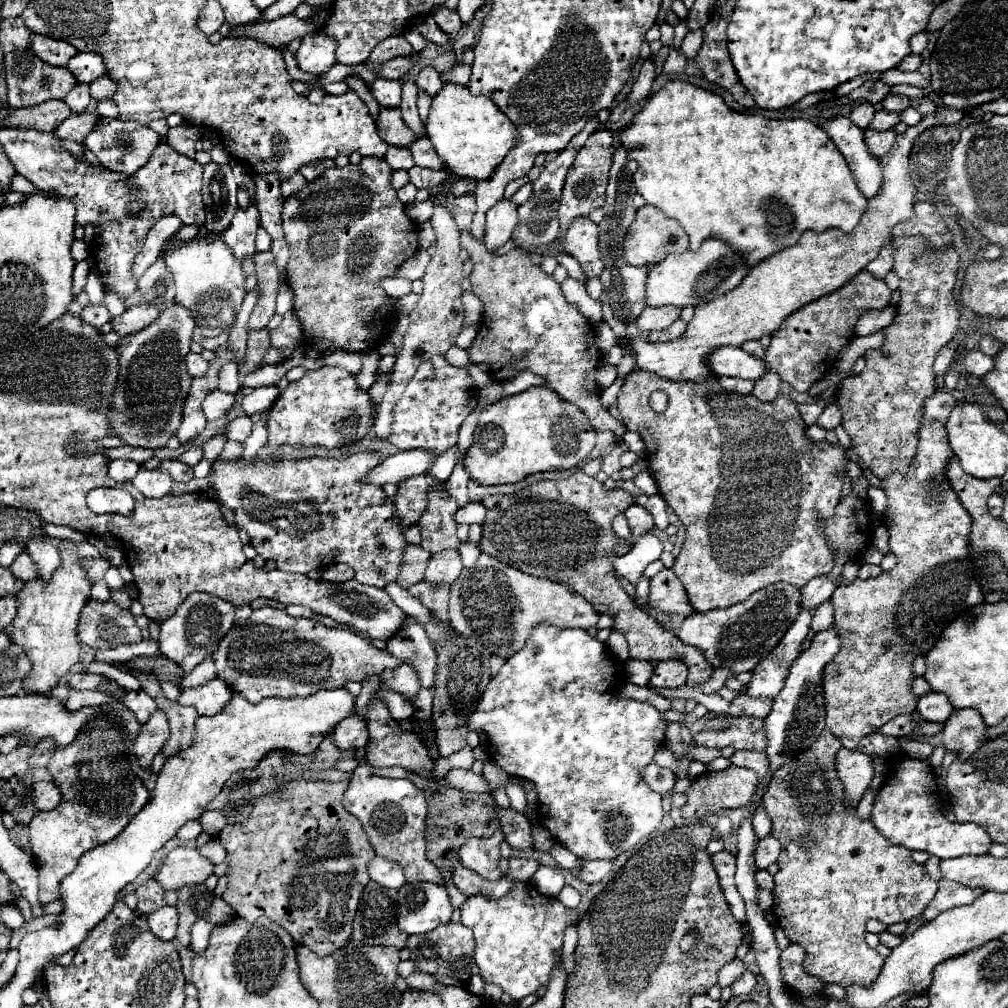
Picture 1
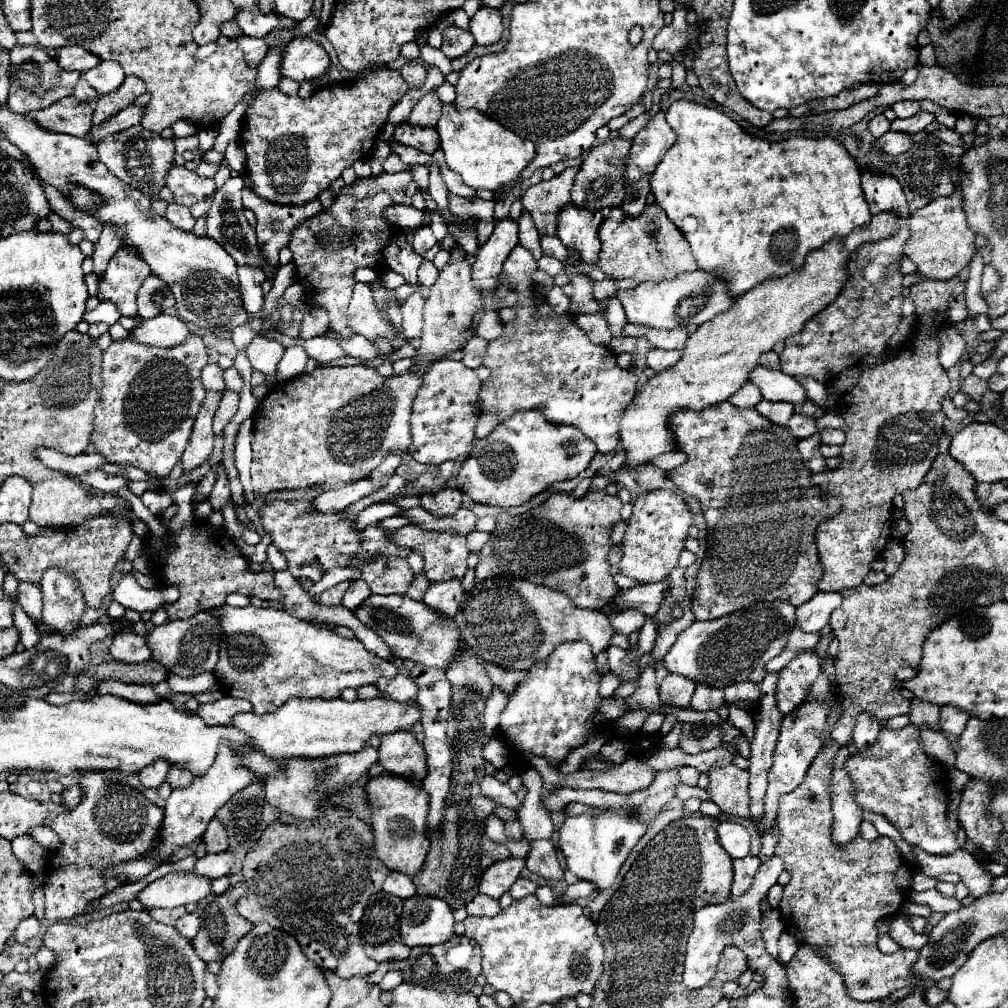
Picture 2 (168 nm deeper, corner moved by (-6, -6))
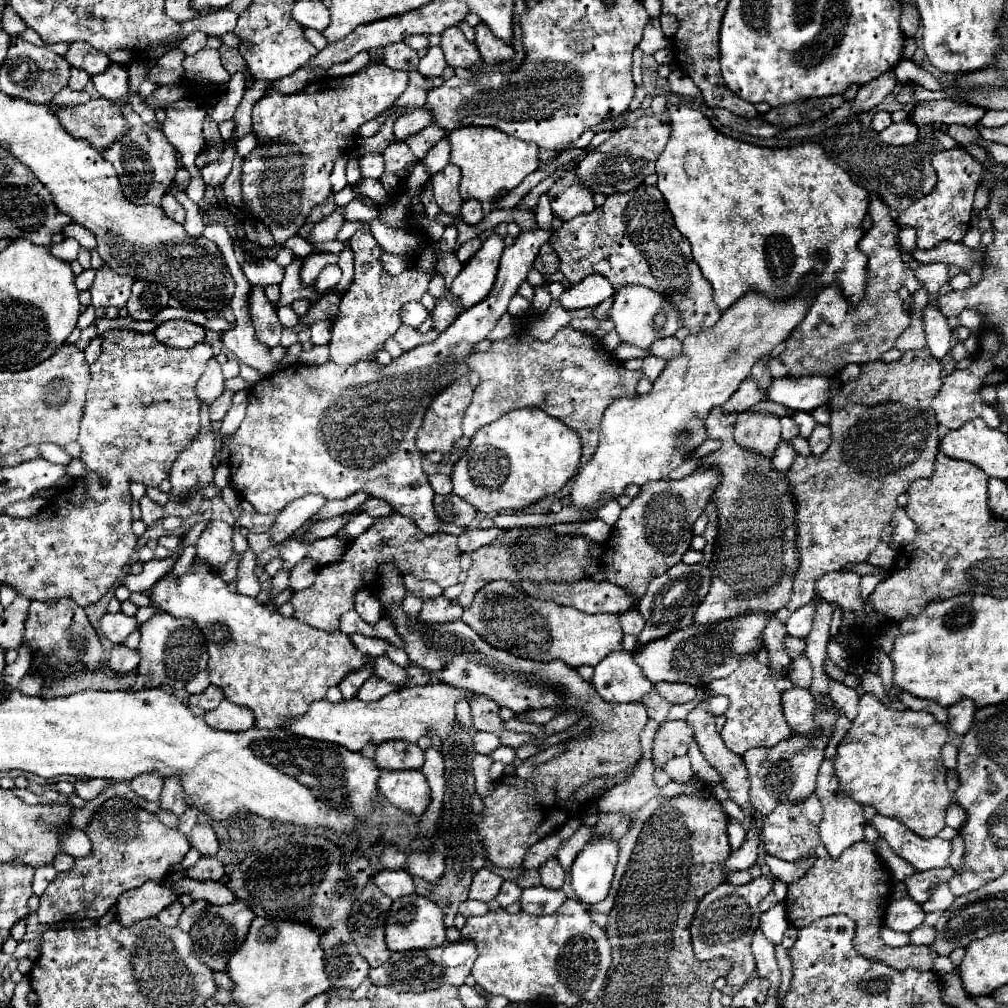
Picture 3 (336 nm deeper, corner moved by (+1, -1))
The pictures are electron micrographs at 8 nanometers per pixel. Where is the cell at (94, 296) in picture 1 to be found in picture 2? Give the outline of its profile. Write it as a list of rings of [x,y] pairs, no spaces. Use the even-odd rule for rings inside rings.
[[[100,300],[100,304],[84,316],[88,322],[106,322],[106,324],[116,324],[116,320],[120,318],[118,306],[110,300]]]

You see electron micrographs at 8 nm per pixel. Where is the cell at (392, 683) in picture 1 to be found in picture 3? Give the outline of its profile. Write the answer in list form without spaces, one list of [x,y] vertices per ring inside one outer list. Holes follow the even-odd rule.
[[[371,675],[371,677],[359,687],[359,691],[357,691],[355,697],[357,697],[359,701],[377,701],[377,699],[385,697],[385,695],[391,693],[391,691],[395,691],[395,685],[383,681],[383,679],[375,677],[375,675]]]

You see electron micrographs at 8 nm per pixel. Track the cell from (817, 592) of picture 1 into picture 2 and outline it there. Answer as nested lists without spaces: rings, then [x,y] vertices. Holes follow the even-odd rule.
[[[816,592],[814,598],[800,604],[796,608],[798,628],[804,632],[820,632],[828,620],[830,614],[842,604],[842,594],[838,592]]]

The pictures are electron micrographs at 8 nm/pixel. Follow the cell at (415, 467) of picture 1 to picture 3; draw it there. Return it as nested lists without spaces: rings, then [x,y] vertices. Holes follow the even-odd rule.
[[[307,495],[307,497],[295,499],[277,515],[273,527],[267,531],[269,539],[273,543],[285,541],[285,537],[297,531],[313,513],[317,513],[323,507],[323,503],[325,503],[325,497],[319,497],[319,495]]]

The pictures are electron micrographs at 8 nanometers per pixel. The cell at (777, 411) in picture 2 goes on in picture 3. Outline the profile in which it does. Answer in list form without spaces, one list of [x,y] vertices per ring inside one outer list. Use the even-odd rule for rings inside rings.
[[[739,413],[733,439],[739,447],[771,459],[781,441],[779,419],[761,413]]]

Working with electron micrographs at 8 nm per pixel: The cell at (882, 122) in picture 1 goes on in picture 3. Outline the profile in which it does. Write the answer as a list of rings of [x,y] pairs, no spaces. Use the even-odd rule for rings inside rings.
[[[939,99],[939,101],[925,101],[911,111],[909,121],[913,123],[945,123],[945,125],[975,125],[987,109],[957,103],[953,99]]]

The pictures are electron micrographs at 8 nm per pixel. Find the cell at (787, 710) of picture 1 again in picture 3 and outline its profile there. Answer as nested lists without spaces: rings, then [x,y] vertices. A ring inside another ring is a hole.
[[[755,819],[755,829],[747,831],[747,837],[743,841],[743,845],[733,851],[729,855],[729,859],[723,865],[723,877],[727,879],[731,873],[735,871],[745,871],[751,865],[757,863],[757,855],[759,855],[759,831],[763,827],[763,819]]]

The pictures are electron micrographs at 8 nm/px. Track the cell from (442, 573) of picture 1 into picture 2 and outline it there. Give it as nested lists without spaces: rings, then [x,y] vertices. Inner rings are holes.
[[[450,578],[446,582],[430,582],[424,594],[424,604],[454,616],[458,612],[462,596],[464,596],[464,588],[460,578]]]

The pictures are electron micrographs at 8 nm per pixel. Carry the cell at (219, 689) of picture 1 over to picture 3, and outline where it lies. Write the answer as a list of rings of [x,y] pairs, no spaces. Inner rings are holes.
[[[227,699],[217,709],[207,713],[203,719],[209,727],[219,729],[219,731],[237,733],[237,731],[247,731],[253,727],[253,713],[247,707],[235,705]]]

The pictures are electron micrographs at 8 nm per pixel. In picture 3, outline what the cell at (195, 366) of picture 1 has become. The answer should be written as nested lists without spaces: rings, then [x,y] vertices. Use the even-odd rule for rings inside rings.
[[[213,357],[203,373],[203,377],[199,379],[197,383],[197,397],[203,405],[211,405],[225,389],[225,379],[223,379],[223,373],[221,373],[221,365],[217,363],[217,359]]]

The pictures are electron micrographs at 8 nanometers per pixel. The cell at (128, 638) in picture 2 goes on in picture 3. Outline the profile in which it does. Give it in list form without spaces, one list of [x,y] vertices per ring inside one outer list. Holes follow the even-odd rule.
[[[115,645],[107,665],[115,671],[115,673],[131,673],[137,669],[139,665],[139,653],[125,647],[125,645]]]

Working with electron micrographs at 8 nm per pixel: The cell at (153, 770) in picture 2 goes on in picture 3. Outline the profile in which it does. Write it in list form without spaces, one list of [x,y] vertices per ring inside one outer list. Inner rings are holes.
[[[143,773],[143,775],[135,777],[135,781],[131,781],[129,785],[135,791],[135,795],[139,795],[139,797],[143,797],[147,801],[159,801],[163,781],[159,781],[159,777],[155,777],[155,775]]]

